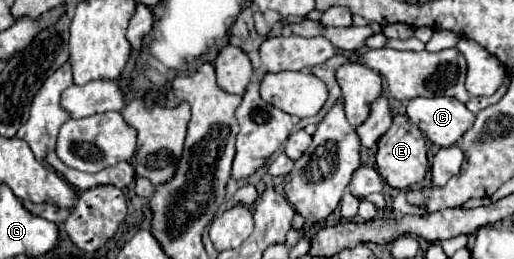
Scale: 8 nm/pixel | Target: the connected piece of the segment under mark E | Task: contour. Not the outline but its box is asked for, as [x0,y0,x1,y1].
[375,115,429,189]

